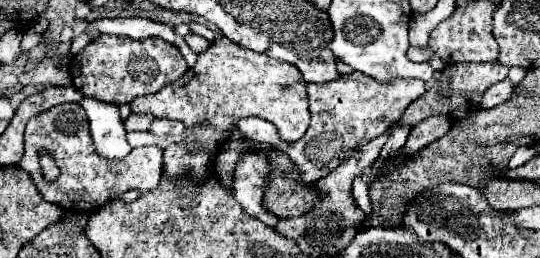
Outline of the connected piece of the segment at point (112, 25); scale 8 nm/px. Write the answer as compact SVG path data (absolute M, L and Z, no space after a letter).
M117 17L117 19L97 19L93 21L93 29L97 33L111 33L111 35L123 35L131 39L145 39L145 37L161 37L169 43L173 43L181 53L189 68L197 61L197 55L187 47L185 39L175 33L175 27L171 23L159 23L153 19L143 17Z

